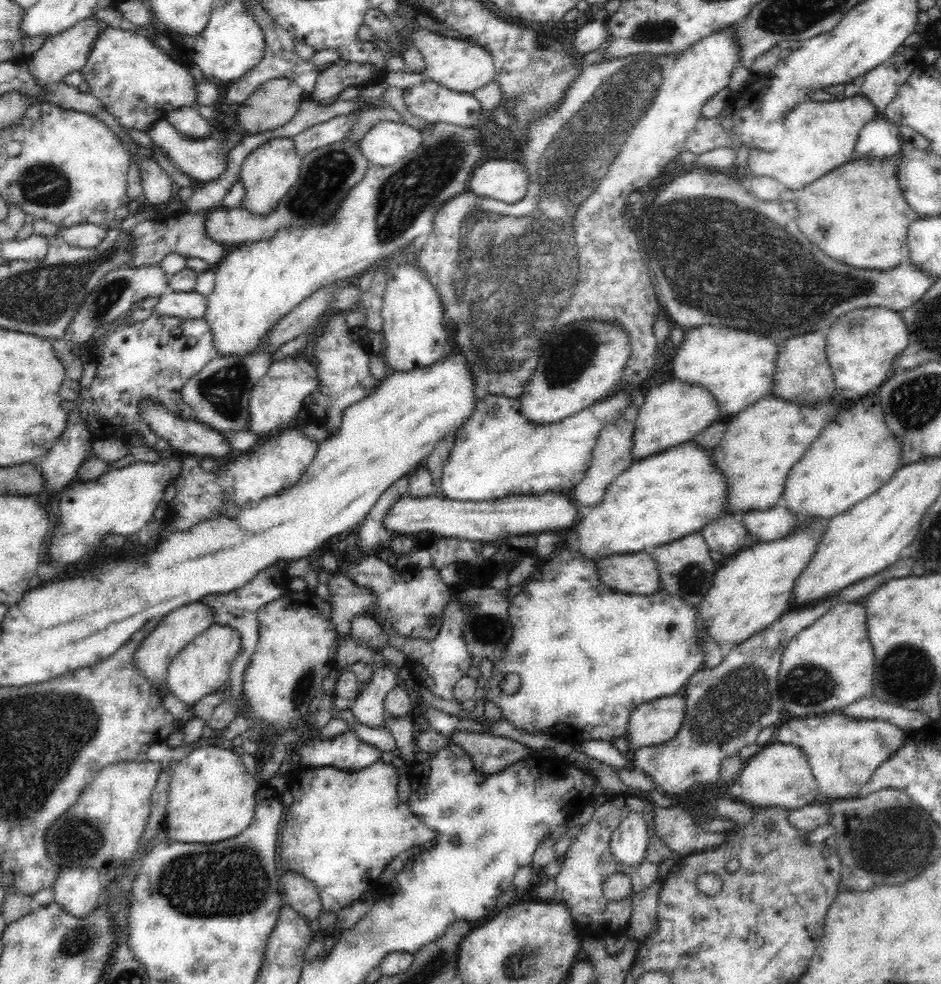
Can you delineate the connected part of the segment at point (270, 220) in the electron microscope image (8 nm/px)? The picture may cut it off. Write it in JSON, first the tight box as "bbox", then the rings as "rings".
{"bbox":[205,140,368,244],"rings":[[[344,140],[318,146],[301,157],[301,169],[295,184],[292,184],[274,210],[268,214],[254,214],[242,206],[214,208],[207,214],[205,222],[208,236],[222,244],[241,244],[268,240],[280,229],[326,224],[347,194],[364,178],[368,167],[368,159],[355,142]]]}

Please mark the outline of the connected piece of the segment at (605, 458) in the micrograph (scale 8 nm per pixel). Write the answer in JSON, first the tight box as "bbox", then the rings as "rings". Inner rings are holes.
{"bbox":[572,404,638,509],"rings":[[[633,404],[618,420],[612,422],[610,426],[606,426],[600,432],[595,449],[592,451],[592,460],[590,462],[590,468],[588,468],[588,474],[572,490],[574,492],[574,499],[584,509],[596,506],[604,498],[606,489],[609,488],[612,482],[634,464],[632,451],[638,414],[638,404]]]}

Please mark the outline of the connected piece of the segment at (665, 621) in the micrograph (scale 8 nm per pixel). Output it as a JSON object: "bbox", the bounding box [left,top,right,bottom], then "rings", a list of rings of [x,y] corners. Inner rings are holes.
{"bbox":[485,545,706,746],"rings":[[[561,545],[557,549],[538,553],[534,570],[530,576],[524,580],[523,591],[511,598],[508,607],[509,621],[514,626],[514,632],[511,641],[503,650],[503,657],[493,664],[492,678],[488,680],[485,689],[485,698],[494,702],[496,706],[502,709],[503,718],[506,718],[512,726],[523,730],[524,732],[539,732],[540,734],[549,734],[562,739],[562,742],[568,742],[571,746],[578,745],[582,740],[608,740],[612,738],[626,737],[626,728],[630,712],[640,704],[640,702],[650,702],[654,698],[676,695],[680,688],[687,684],[687,681],[694,673],[706,667],[704,662],[704,648],[702,643],[696,637],[697,618],[699,616],[697,605],[686,602],[679,596],[672,595],[664,589],[656,590],[652,594],[634,594],[620,592],[613,588],[606,588],[602,584],[598,573],[596,573],[596,563],[586,558],[579,549],[570,549]],[[507,674],[518,674],[521,686],[511,694],[506,694],[500,689],[500,683]]]}

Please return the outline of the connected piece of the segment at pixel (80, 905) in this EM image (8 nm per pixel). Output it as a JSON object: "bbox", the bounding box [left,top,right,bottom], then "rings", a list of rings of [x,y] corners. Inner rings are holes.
{"bbox":[53,867,103,918],"rings":[[[90,867],[62,869],[53,884],[53,901],[77,918],[88,918],[100,904],[103,881],[103,876]]]}

